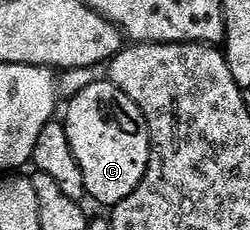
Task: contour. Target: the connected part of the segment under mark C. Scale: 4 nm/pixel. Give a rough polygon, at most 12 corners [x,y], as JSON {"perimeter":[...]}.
{"perimeter":[[108,80],[69,99],[87,195],[113,208],[144,180],[150,129]]}

